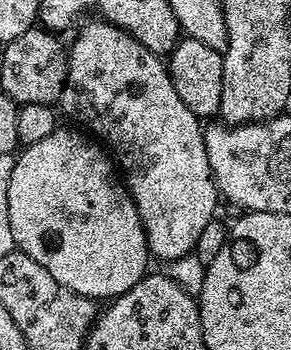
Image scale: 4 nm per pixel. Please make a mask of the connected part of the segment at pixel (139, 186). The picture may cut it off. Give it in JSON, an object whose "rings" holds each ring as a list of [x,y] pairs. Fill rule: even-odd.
{"rings":[[[92,18],[92,23],[87,23],[75,35],[71,47],[66,48],[67,52],[67,79],[63,82],[63,92],[59,97],[57,104],[58,110],[68,115],[72,119],[72,124],[78,125],[88,136],[94,137],[109,152],[114,166],[123,170],[121,174],[122,182],[125,184],[131,200],[135,202],[137,213],[141,217],[141,225],[145,229],[147,238],[147,249],[152,256],[155,255],[159,261],[176,259],[192,254],[197,245],[197,237],[201,237],[201,232],[205,230],[205,225],[209,225],[216,218],[215,206],[221,203],[219,188],[215,186],[215,179],[209,169],[209,159],[205,153],[205,143],[203,141],[204,128],[201,126],[201,120],[196,117],[192,111],[185,109],[185,101],[177,97],[177,89],[173,89],[171,74],[167,72],[166,62],[160,56],[149,53],[145,45],[141,45],[129,33],[125,33],[121,28],[114,27],[112,23],[104,21],[102,18]]]}

